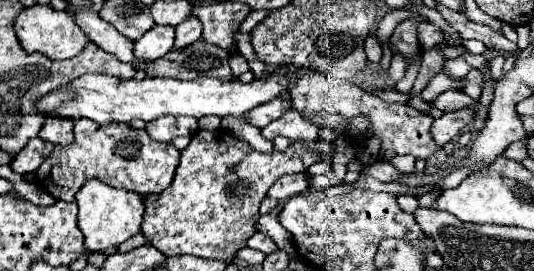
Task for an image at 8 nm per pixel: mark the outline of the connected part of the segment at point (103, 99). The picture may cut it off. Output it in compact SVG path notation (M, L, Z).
M82 75L76 81L60 87L48 95L44 95L36 111L46 117L58 119L92 119L96 123L108 121L122 121L130 123L132 119L154 121L160 115L190 115L190 117L204 117L204 115L244 115L246 111L268 103L270 99L288 91L288 79L278 79L270 75L268 81L254 79L252 83L242 83L238 79L220 81L220 79L194 79L194 81L180 81L180 79L166 79L166 77L144 77L144 79L116 79L108 75Z

